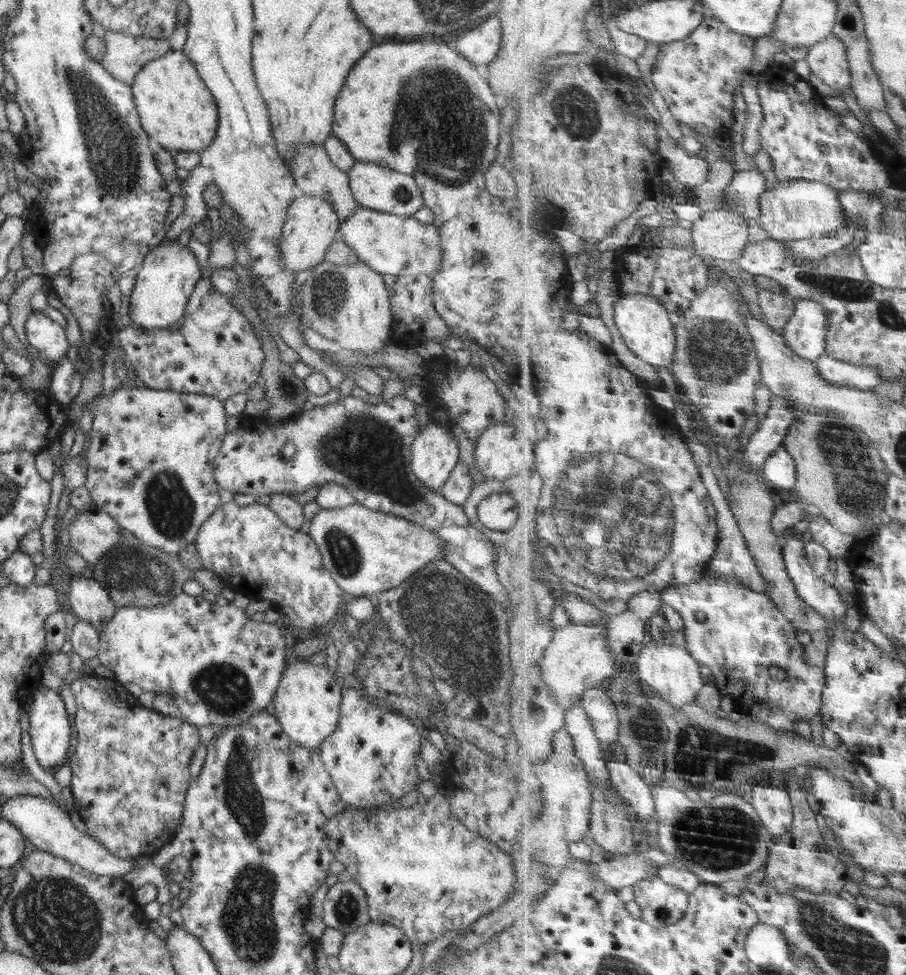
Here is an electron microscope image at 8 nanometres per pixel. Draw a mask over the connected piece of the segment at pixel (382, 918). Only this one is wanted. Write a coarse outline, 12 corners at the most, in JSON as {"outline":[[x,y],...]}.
{"outline":[[445,794],[327,819],[371,921],[427,945],[516,884]]}

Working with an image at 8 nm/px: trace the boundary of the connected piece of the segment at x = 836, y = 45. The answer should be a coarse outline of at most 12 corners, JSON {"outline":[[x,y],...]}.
{"outline":[[838,35],[810,47],[812,72],[842,94],[853,90],[848,45]]}

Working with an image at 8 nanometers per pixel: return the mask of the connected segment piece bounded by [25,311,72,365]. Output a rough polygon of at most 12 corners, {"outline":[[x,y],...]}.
{"outline":[[31,312],[25,337],[53,365],[72,346],[65,330]]}

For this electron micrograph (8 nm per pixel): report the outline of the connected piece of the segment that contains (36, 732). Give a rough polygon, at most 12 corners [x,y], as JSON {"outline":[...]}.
{"outline":[[39,687],[29,734],[38,764],[65,764],[72,726],[58,691]]}

